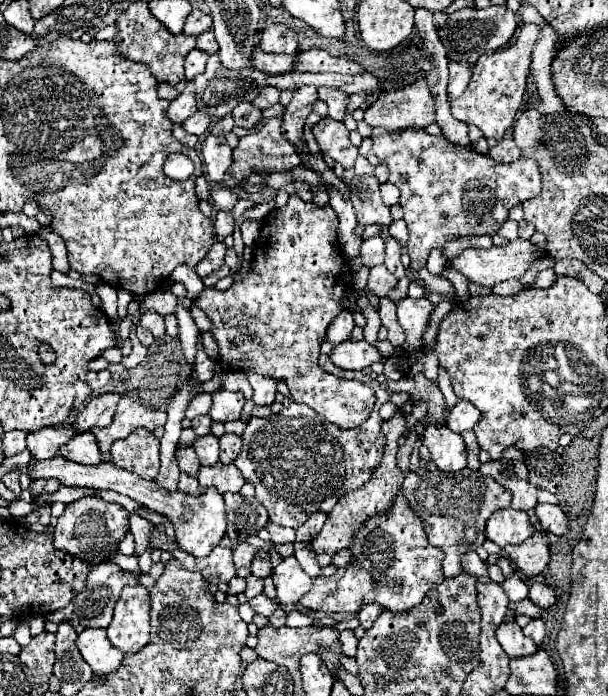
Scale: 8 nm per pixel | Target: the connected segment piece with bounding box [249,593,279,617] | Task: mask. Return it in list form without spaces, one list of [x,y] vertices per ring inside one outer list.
[[[261,593],[261,595],[253,597],[253,599],[249,599],[249,605],[251,605],[251,609],[253,609],[257,615],[265,615],[265,617],[269,617],[269,615],[275,611],[275,607],[277,607],[279,603],[269,601],[269,599]]]

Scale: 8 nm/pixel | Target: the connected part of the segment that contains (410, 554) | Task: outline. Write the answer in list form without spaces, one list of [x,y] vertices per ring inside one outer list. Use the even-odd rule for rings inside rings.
[[[403,493],[395,497],[395,505],[391,505],[387,513],[371,517],[371,521],[355,533],[355,541],[351,541],[349,549],[353,553],[349,565],[337,569],[333,577],[317,577],[313,581],[311,591],[299,601],[305,609],[323,613],[357,613],[363,605],[377,603],[385,611],[407,613],[423,601],[433,585],[445,579],[441,569],[445,553],[427,541],[423,521],[415,517]]]

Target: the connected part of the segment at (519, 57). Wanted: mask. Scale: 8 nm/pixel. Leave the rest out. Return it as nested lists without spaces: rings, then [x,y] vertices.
[[[523,23],[519,29],[519,37],[509,49],[499,49],[499,51],[481,55],[481,63],[475,65],[473,81],[469,83],[465,93],[457,99],[449,99],[453,117],[467,125],[477,125],[487,139],[489,137],[497,141],[503,139],[511,131],[515,123],[515,115],[521,109],[521,99],[527,85],[527,75],[529,75],[531,51],[535,47],[537,37],[539,37],[539,27],[531,23]]]

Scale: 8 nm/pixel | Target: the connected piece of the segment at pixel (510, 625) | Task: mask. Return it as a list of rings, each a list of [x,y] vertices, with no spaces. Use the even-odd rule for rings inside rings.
[[[515,621],[501,623],[499,629],[495,629],[495,637],[509,657],[529,657],[537,651],[537,645],[531,641],[531,637],[521,633],[521,627]]]

